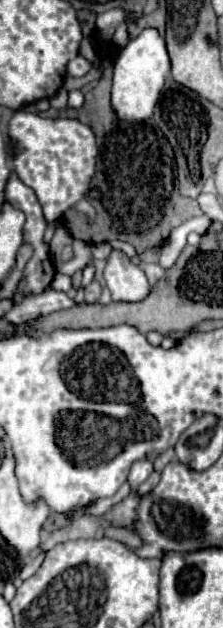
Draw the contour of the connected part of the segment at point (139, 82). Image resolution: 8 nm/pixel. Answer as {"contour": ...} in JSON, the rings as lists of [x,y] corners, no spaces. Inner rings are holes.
{"contour":[[[145,29],[141,31],[139,37],[129,41],[113,69],[113,91],[111,91],[111,109],[119,119],[125,119],[127,123],[137,123],[145,121],[153,115],[155,103],[159,99],[159,93],[163,89],[163,83],[169,75],[169,55],[165,49],[165,39],[155,31],[155,29]]]}

